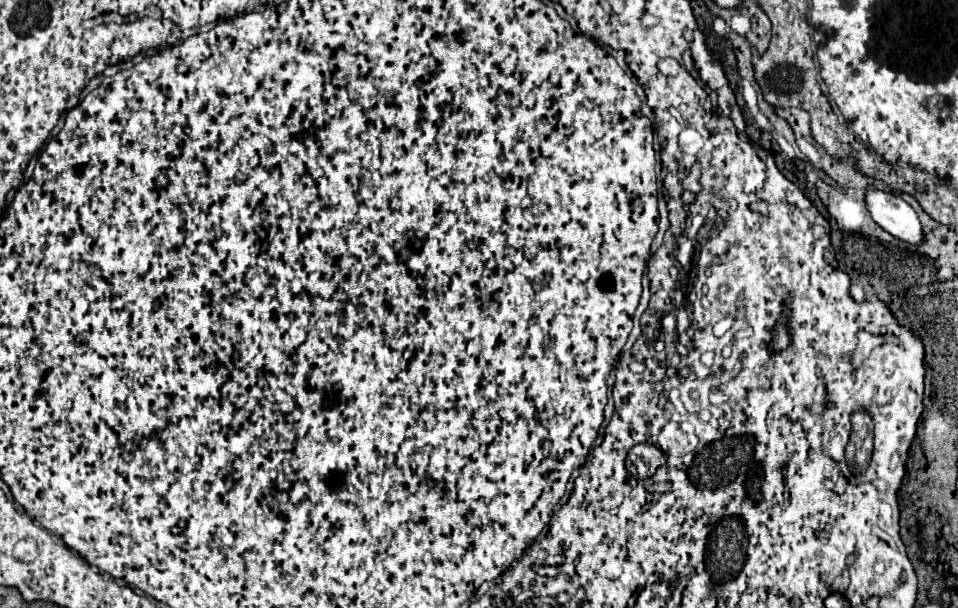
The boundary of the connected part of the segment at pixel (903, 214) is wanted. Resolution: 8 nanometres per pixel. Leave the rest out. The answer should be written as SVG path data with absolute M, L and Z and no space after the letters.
M875 186L865 188L865 204L871 218L889 234L909 244L919 244L923 240L919 218L915 210L901 198Z

